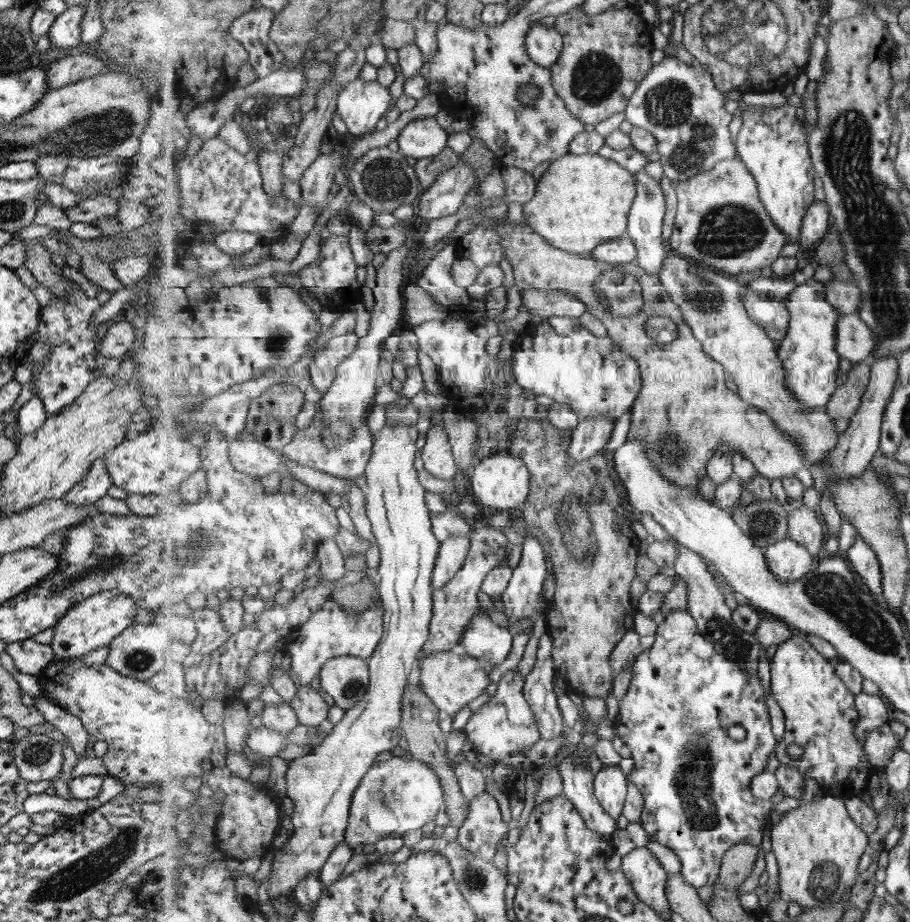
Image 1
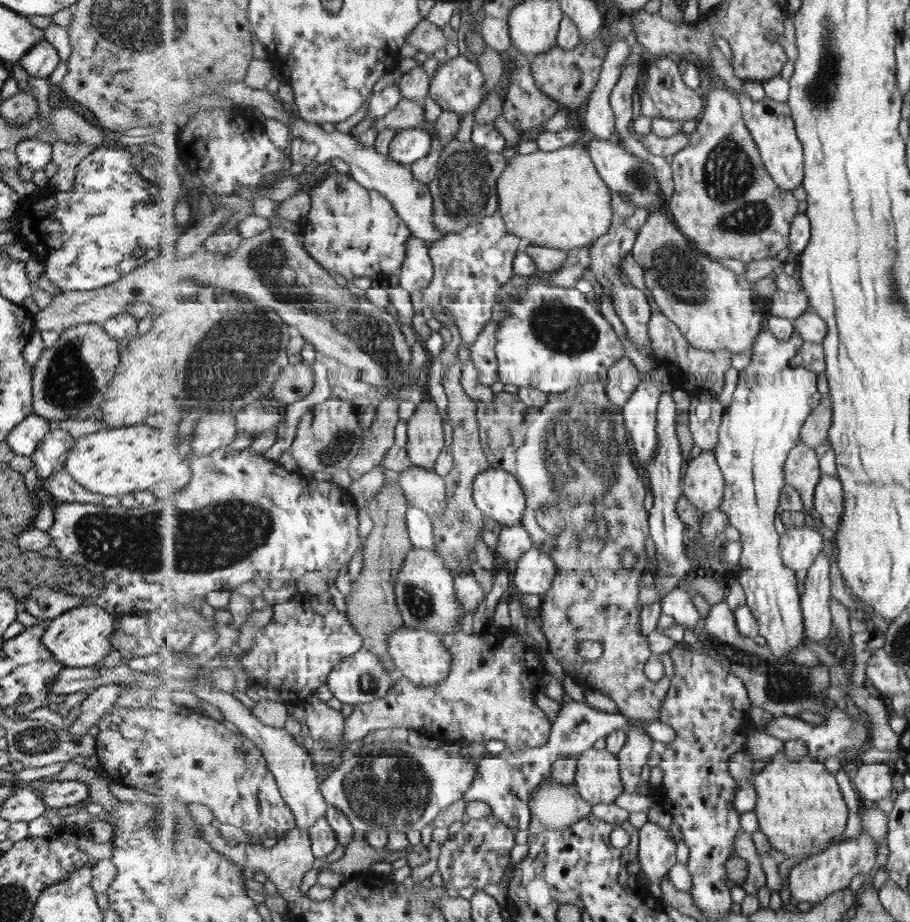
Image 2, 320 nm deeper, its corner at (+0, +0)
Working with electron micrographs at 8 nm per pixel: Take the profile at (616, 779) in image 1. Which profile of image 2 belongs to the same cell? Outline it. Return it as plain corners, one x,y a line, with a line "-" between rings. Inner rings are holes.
597,748
581,753
575,785
589,804
613,805
626,790
618,756

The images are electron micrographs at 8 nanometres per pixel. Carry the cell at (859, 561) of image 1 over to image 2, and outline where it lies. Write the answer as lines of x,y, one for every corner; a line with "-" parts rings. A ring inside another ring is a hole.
822,474
814,503
824,526
837,532
845,510
844,489
840,477

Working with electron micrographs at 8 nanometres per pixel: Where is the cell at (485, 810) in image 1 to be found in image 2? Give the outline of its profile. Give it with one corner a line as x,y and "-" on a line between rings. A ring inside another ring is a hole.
493,813
489,816
484,816
483,818
471,819
468,823
466,823
457,834
454,835
454,838
447,843
441,846
441,851
438,855
437,867
440,871
440,875
442,876
443,885
447,888
454,888
457,891
460,888
469,888
472,886
474,889
483,889
487,886
487,884
498,884
501,881
501,878
505,876
505,868
507,868
508,864
514,864
516,862
516,849
517,845
515,844
515,830
511,829
509,826
506,826
500,818
497,818

